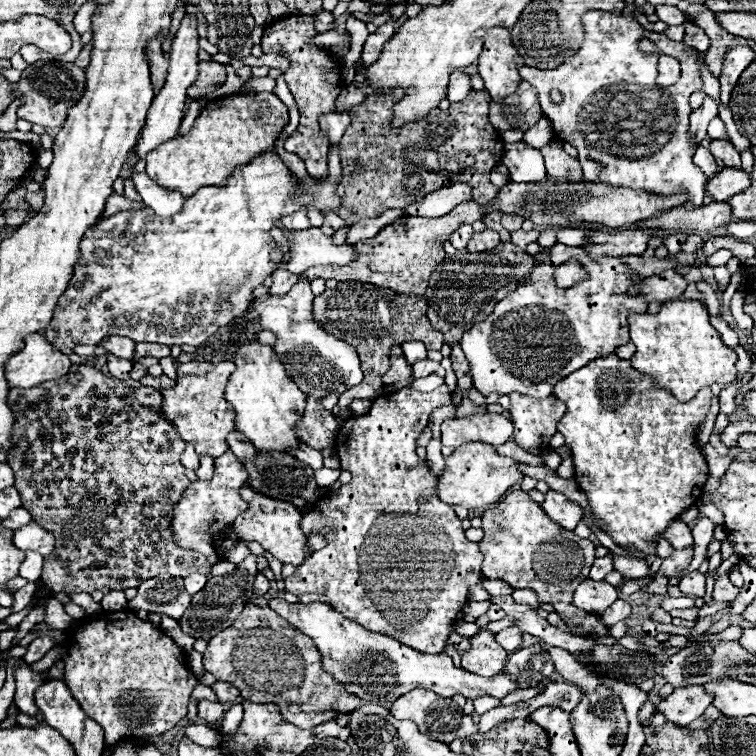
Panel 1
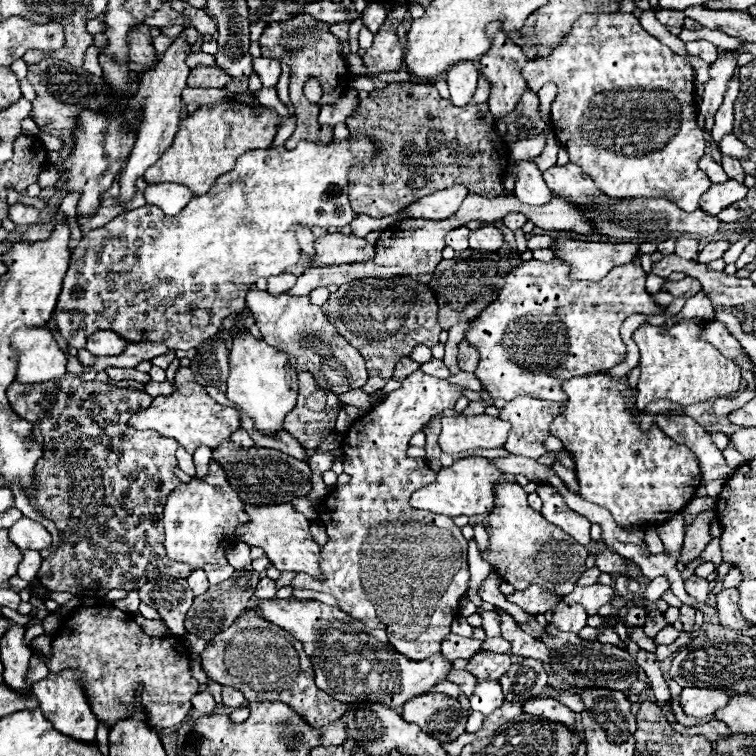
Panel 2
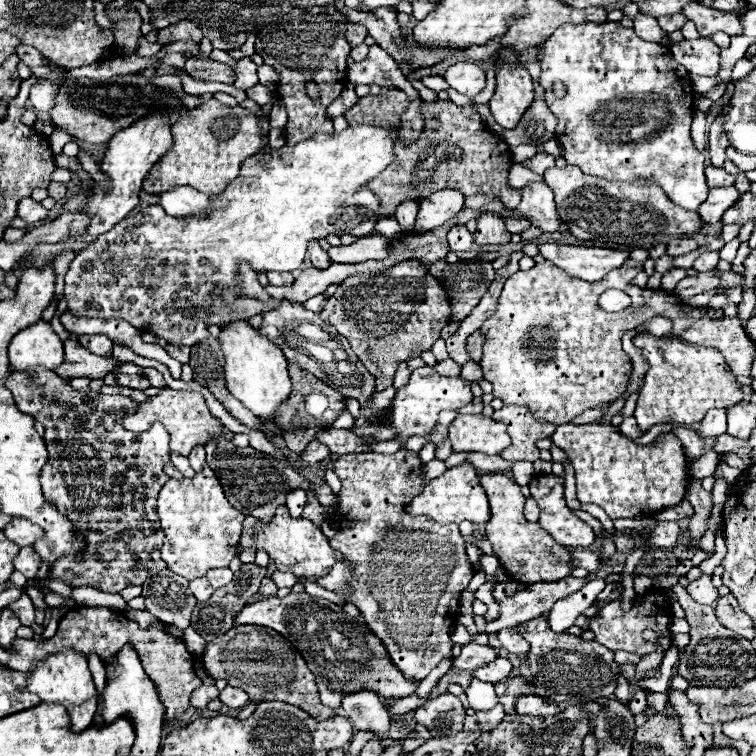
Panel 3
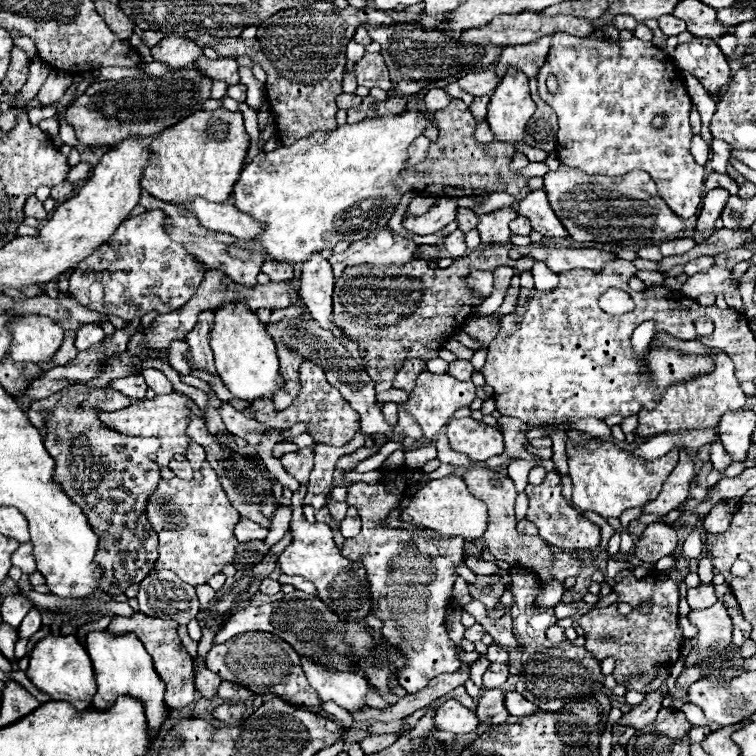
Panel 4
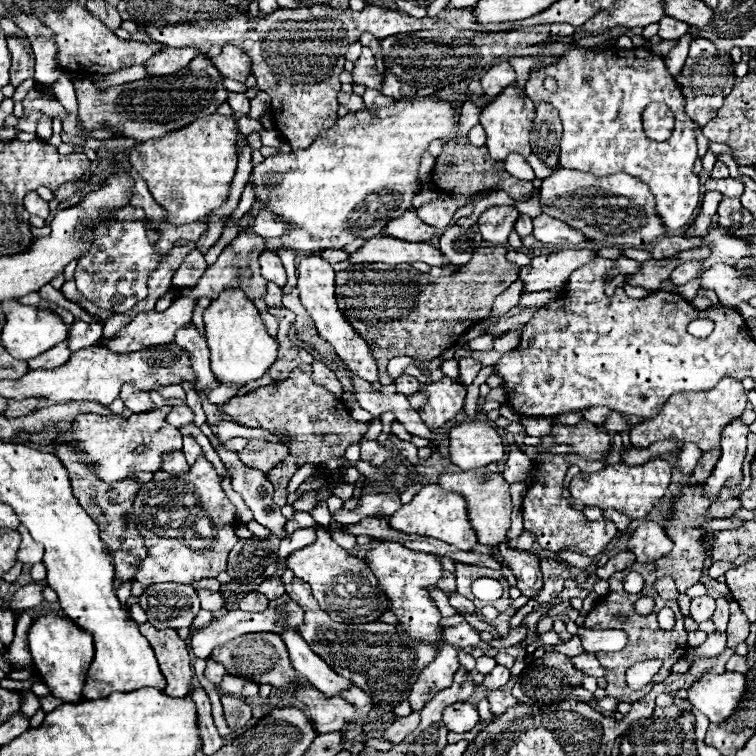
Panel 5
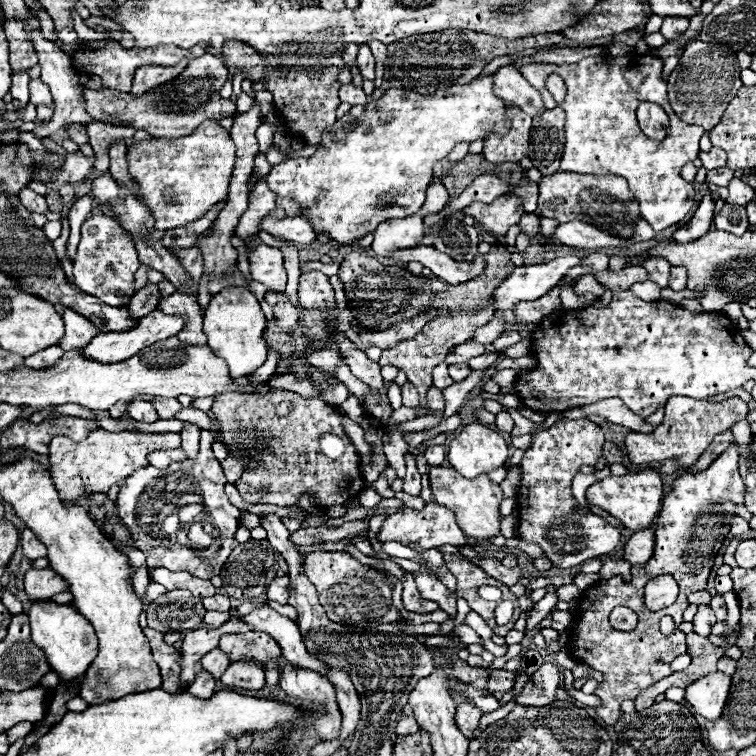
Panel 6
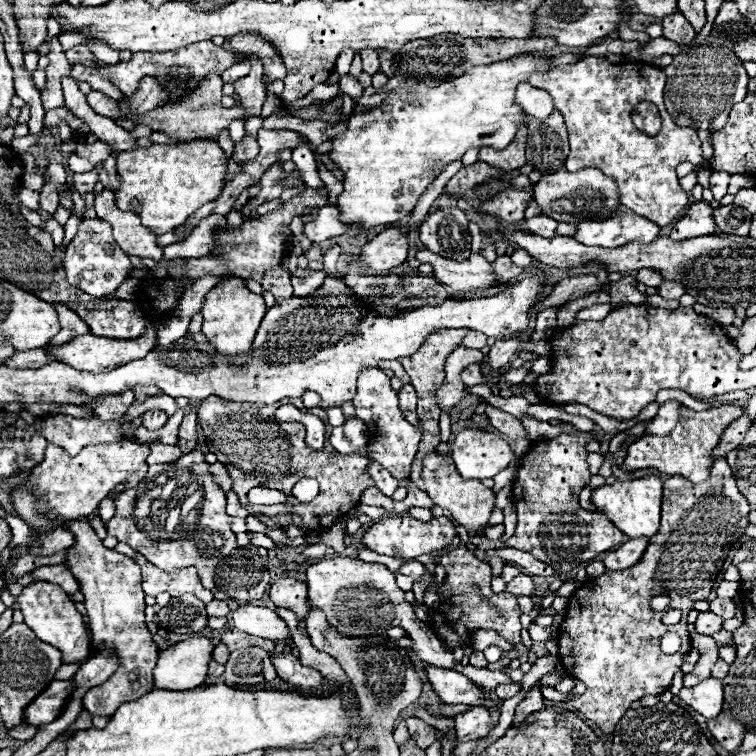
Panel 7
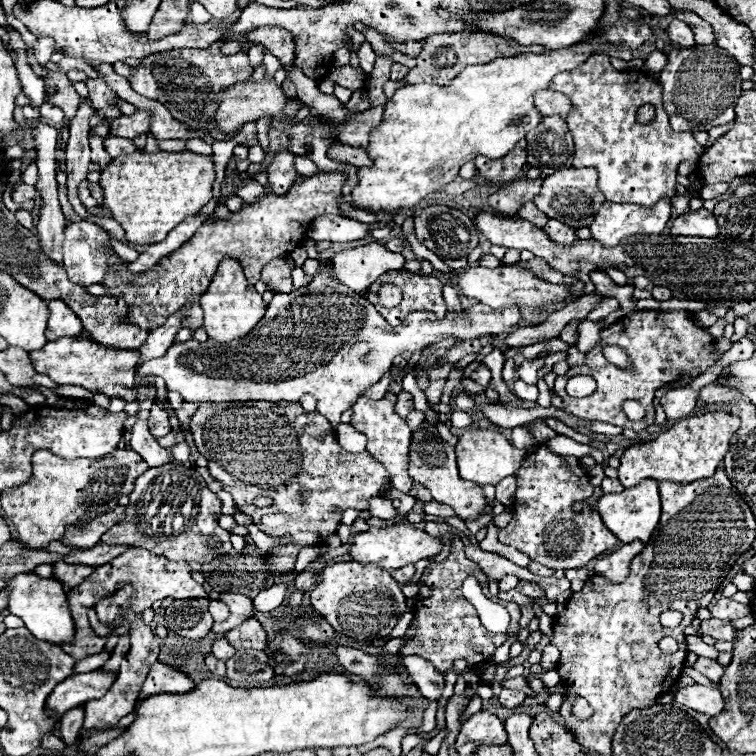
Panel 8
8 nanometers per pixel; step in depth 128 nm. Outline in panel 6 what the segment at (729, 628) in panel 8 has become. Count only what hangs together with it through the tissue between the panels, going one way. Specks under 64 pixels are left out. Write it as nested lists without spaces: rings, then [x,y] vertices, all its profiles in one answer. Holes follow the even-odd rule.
[[[698,606],[698,612],[694,616],[694,632],[700,636],[710,636],[712,634],[712,626],[716,624],[714,618],[714,610],[710,606]]]

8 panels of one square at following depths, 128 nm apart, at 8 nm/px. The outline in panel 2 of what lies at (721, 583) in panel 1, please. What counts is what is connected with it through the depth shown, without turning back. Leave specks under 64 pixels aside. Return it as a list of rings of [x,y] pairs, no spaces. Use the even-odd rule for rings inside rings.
[[[728,588],[716,594],[716,612],[722,626],[744,632],[750,628],[750,622],[738,610],[738,592],[736,588]]]

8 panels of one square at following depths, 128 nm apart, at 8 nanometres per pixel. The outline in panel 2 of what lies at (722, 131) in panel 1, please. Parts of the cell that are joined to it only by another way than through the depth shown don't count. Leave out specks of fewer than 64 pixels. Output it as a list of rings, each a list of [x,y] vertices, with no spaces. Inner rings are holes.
[[[728,134],[728,138],[722,140],[720,150],[722,150],[722,154],[732,156],[736,160],[750,160],[750,150],[740,140],[736,140],[734,134]]]

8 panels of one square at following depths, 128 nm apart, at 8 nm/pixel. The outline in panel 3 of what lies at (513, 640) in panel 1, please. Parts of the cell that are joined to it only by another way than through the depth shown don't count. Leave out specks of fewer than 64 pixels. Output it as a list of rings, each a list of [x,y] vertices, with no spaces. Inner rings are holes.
[[[470,642],[468,646],[462,646],[462,654],[458,658],[452,660],[452,672],[456,674],[462,674],[462,672],[468,672],[472,674],[474,670],[482,668],[482,664],[488,664],[490,660],[496,660],[496,650],[490,648],[490,646],[480,646],[480,644],[474,644]]]

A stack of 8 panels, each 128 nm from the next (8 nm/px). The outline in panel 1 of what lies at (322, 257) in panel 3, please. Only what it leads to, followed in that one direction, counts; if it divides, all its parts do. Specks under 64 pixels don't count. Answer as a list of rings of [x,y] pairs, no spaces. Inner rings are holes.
[[[294,212],[290,216],[284,216],[282,220],[282,228],[290,230],[290,232],[296,232],[296,230],[308,230],[310,228],[310,220],[306,216],[306,212]]]

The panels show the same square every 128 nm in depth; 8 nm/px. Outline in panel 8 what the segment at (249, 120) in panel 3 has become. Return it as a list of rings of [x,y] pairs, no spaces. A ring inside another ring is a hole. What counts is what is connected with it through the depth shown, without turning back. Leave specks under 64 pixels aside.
[[[134,152],[112,160],[100,174],[104,208],[126,232],[132,244],[158,244],[184,218],[196,214],[212,198],[214,164],[194,152]]]

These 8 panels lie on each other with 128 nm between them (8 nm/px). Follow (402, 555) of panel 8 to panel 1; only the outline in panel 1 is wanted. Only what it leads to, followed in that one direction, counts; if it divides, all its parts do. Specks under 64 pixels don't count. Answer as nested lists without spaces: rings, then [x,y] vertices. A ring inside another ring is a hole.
[[[462,444],[462,448],[456,448],[456,452],[446,458],[446,466],[436,484],[436,496],[444,504],[464,506],[468,510],[494,504],[514,482],[522,480],[516,464],[518,462],[508,456],[498,456],[490,444]]]

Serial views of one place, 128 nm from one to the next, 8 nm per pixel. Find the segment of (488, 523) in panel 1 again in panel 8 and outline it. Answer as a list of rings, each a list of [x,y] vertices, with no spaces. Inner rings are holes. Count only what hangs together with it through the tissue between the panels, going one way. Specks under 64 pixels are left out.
[[[416,428],[416,430],[412,430],[412,444],[410,444],[408,456],[410,456],[410,462],[408,462],[410,478],[414,482],[420,482],[424,488],[428,488],[436,502],[454,508],[458,518],[462,518],[462,520],[472,520],[472,518],[480,516],[480,512],[486,506],[484,492],[478,484],[470,484],[468,480],[462,480],[458,476],[454,446],[446,444],[440,438],[440,434],[436,432],[436,428]]]

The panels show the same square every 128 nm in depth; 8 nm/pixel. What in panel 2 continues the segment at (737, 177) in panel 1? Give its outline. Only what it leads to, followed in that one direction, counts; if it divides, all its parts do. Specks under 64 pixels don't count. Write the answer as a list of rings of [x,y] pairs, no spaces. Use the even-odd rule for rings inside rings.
[[[728,180],[726,184],[714,184],[706,192],[706,196],[702,196],[700,208],[710,216],[718,216],[730,204],[742,200],[746,196],[746,192],[748,192],[748,188],[744,184],[738,184],[736,180]]]

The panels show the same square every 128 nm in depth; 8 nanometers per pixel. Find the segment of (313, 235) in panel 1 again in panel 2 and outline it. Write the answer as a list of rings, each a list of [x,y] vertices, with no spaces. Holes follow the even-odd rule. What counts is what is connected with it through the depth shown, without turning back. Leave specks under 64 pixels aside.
[[[326,234],[314,242],[316,256],[310,266],[330,266],[330,264],[352,264],[366,262],[374,258],[374,244],[358,236],[346,234]]]

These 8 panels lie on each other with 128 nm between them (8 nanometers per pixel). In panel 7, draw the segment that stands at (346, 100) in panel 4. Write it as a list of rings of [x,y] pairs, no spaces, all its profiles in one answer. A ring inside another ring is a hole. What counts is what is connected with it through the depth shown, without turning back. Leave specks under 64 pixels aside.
[[[352,74],[342,76],[338,86],[340,86],[340,90],[346,92],[350,98],[358,98],[358,96],[362,96],[362,86],[360,86],[360,82],[358,82]]]

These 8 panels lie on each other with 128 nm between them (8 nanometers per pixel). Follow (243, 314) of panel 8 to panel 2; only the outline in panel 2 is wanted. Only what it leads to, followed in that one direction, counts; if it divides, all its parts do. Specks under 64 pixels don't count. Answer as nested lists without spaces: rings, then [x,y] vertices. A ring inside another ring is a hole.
[[[236,334],[228,362],[228,400],[246,410],[254,418],[254,424],[260,432],[274,434],[276,430],[282,430],[284,416],[294,408],[298,398],[298,378],[296,370],[288,362],[288,356],[250,334]]]

